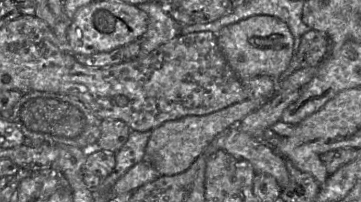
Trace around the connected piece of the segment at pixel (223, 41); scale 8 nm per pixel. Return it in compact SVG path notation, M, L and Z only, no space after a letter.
M253 16L223 27L216 35L220 51L240 80L262 75L279 77L293 55L293 35L285 22L273 16Z

